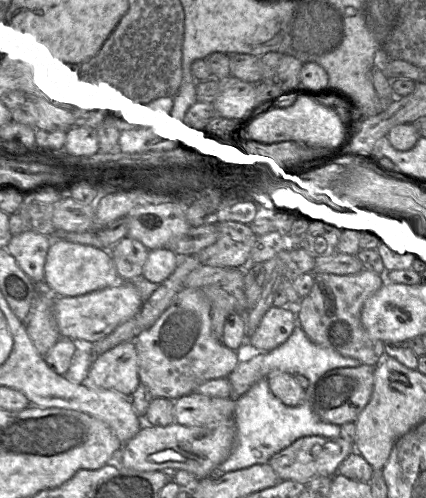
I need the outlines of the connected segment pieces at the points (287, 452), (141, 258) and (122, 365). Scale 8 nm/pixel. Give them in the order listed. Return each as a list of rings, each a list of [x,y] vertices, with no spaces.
[[[319,435],[304,436],[275,454],[268,464],[281,480],[305,482],[320,476],[333,477],[342,461],[354,451],[356,451],[355,445],[340,436],[335,438]]]
[[[128,235],[120,239],[111,250],[116,271],[121,280],[132,280],[142,276],[149,249]]]
[[[122,342],[95,356],[85,381],[92,387],[131,396],[140,384],[134,342]]]

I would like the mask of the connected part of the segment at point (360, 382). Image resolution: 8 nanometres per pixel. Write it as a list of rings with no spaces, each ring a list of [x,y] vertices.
[[[361,364],[357,367],[341,367],[326,372],[316,383],[311,408],[325,422],[343,425],[355,422],[369,403],[374,386],[375,366]]]

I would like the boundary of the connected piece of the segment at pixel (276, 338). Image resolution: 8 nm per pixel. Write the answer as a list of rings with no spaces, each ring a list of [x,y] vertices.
[[[273,305],[264,314],[248,342],[260,351],[271,351],[289,338],[296,325],[297,316],[291,310]]]

